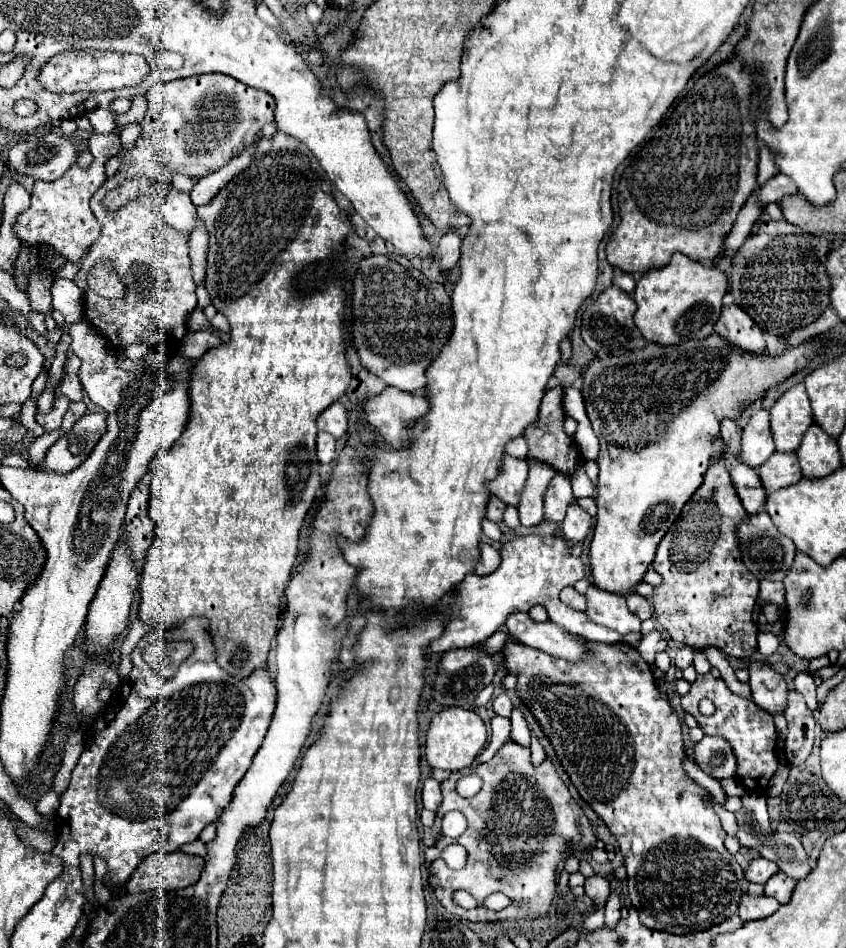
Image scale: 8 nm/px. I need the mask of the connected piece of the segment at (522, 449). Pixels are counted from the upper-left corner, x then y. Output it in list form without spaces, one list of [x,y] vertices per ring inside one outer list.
[[[523,435],[511,439],[509,445],[505,447],[505,451],[507,451],[509,455],[515,455],[515,457],[523,457],[523,459],[525,459],[525,457],[527,457],[527,443],[525,443]]]

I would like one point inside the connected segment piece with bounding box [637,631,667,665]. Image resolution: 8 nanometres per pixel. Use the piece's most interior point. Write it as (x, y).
(650, 644)

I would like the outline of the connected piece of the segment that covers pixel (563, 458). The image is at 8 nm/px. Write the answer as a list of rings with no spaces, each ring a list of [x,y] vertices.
[[[563,387],[549,389],[541,401],[539,419],[529,425],[525,439],[529,441],[529,457],[543,461],[559,473],[571,475],[579,457],[569,457],[573,439],[563,431]]]

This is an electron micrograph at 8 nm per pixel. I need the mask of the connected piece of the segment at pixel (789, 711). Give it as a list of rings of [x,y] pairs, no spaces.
[[[789,691],[785,719],[789,725],[789,733],[785,739],[785,755],[791,765],[801,765],[809,757],[815,739],[813,711],[807,707],[805,697],[801,693]]]

